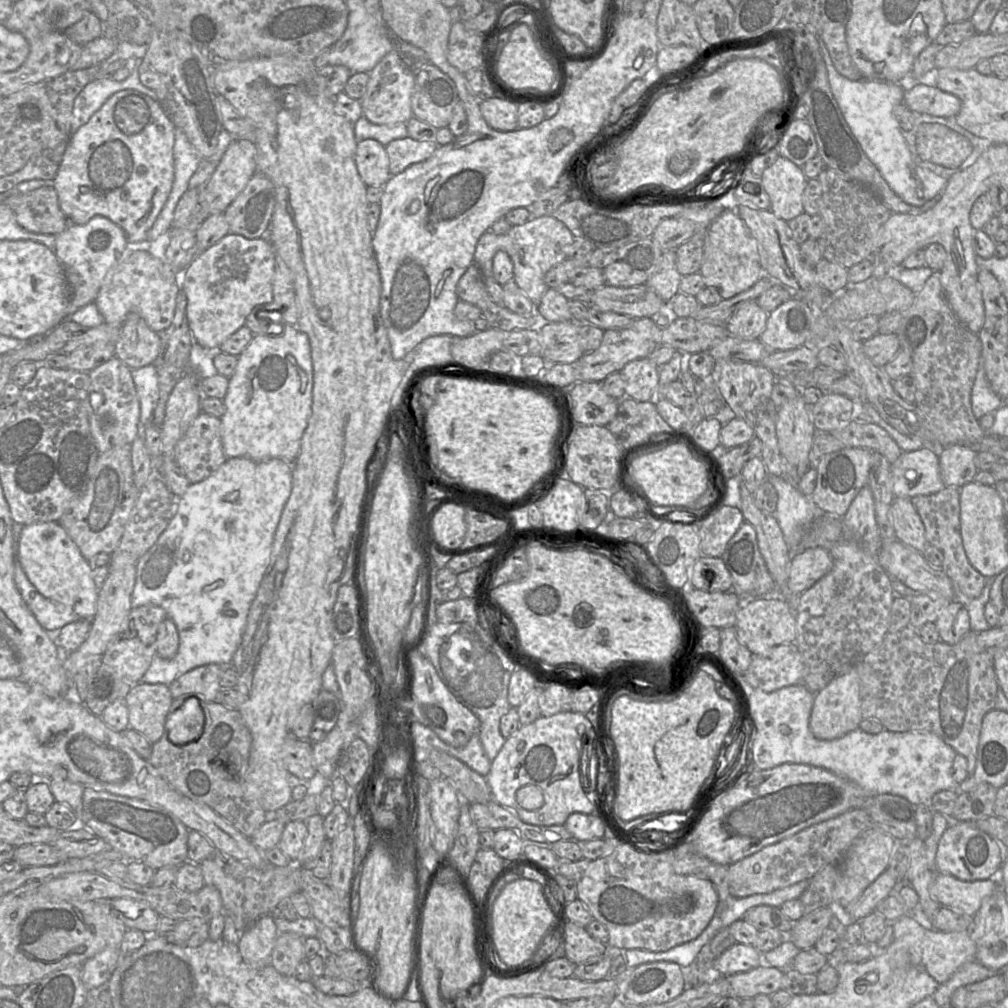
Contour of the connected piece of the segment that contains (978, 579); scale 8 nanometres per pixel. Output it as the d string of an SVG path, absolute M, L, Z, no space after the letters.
M945 487L934 494L915 496L911 498L911 502L923 522L928 544L937 547L943 553L941 568L953 582L956 594L954 600L963 605L968 605L972 599L981 595L986 577L971 565L963 547L960 528L959 490L959 487Z

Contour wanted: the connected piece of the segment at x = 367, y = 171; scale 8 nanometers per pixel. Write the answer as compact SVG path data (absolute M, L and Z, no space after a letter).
M368 138L357 142L354 160L366 186L384 186L391 176L385 146L375 139Z

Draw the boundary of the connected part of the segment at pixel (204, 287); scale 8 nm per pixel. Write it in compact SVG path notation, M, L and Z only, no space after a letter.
M229 233L200 253L187 267L182 290L187 297L187 318L194 340L206 348L219 348L233 333L243 327L252 309L273 300L275 250L267 237L247 239Z

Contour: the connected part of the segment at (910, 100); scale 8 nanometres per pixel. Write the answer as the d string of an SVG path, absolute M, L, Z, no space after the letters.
M921 83L905 91L903 103L913 112L936 117L955 117L961 109L957 96Z

